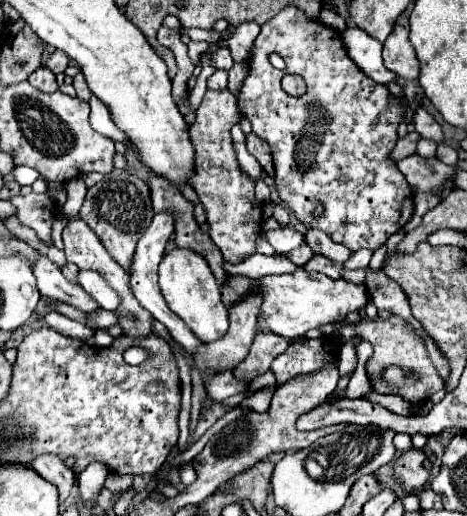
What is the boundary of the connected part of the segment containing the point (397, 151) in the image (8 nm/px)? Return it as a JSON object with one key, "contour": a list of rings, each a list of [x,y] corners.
{"contour":[[[408,133],[404,139],[400,139],[398,143],[396,143],[396,147],[394,147],[394,151],[390,153],[390,159],[394,161],[394,163],[398,163],[400,159],[404,159],[404,157],[410,157],[410,155],[414,155],[414,151],[416,151],[416,143],[418,143],[418,133]]]}

